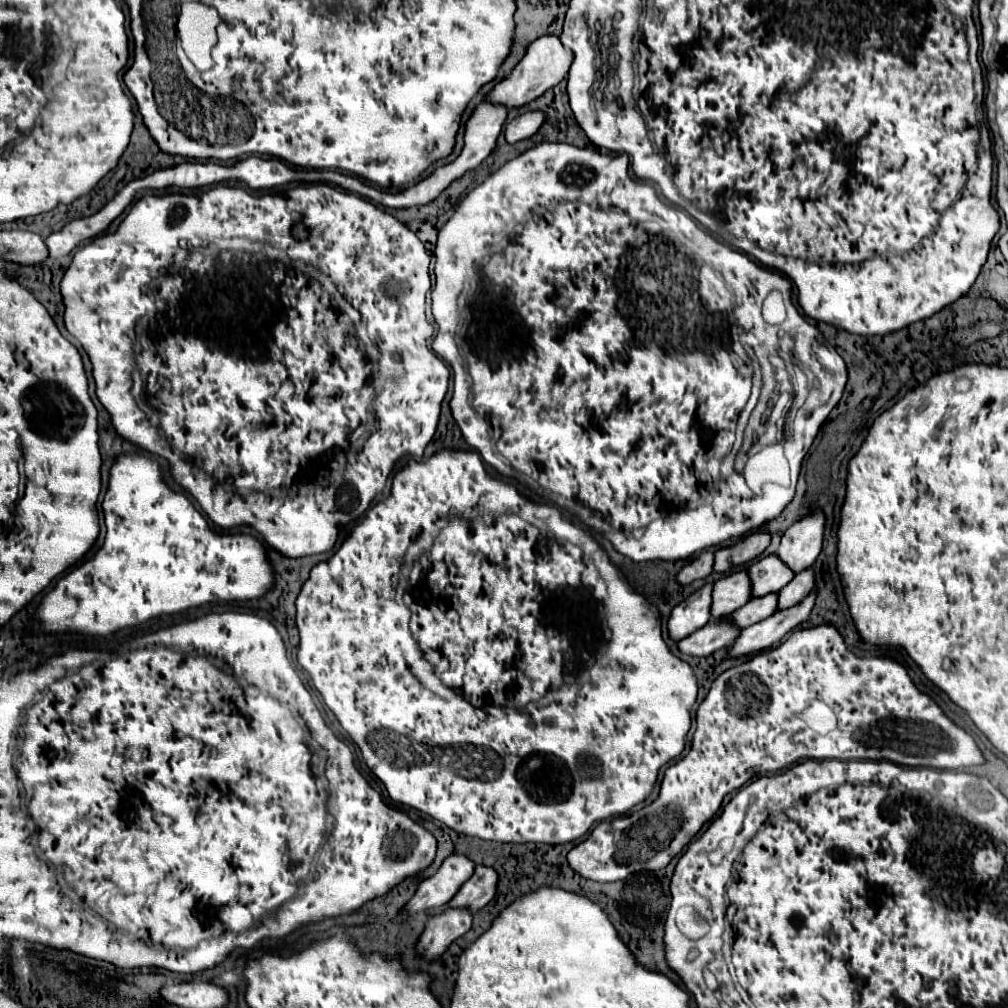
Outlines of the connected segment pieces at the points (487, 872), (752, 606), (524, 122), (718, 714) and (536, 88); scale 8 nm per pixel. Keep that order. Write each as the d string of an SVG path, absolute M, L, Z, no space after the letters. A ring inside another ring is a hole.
M485 864L475 868L475 874L461 886L447 906L469 906L471 910L481 910L493 900L497 892L497 870Z
M771 592L771 594L763 596L763 598L751 598L741 610L733 612L731 616L735 618L735 622L741 628L747 628L747 626L759 622L761 618L771 616L777 610L777 598L779 598L777 592Z
M529 110L521 116L517 116L515 120L511 120L505 128L505 138L507 142L519 142L519 140L525 140L525 138L531 138L533 134L539 132L539 128L547 122L547 112L543 110Z
M819 624L795 630L777 648L763 650L719 674L697 710L697 730L691 750L665 770L659 798L629 816L597 824L589 838L567 854L567 862L577 874L595 882L617 882L641 870L661 870L715 816L729 792L765 772L783 770L805 758L889 760L901 766L929 766L939 770L985 764L975 738L959 728L929 694L915 686L901 662L889 656L855 656L847 650L843 636L833 624ZM799 712L805 714L803 720L797 718Z
M547 34L547 36L541 36L537 38L529 48L527 48L527 54L523 56L523 60L515 66L515 70L503 80L499 82L491 94L487 96L489 102L501 102L505 106L523 106L523 104L529 104L533 102L535 98L539 98L545 90L557 86L569 72L569 66L573 64L573 52L569 48L565 48L559 40L559 36L553 36L553 34Z

